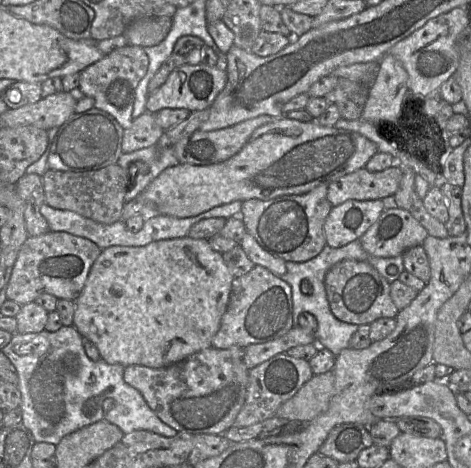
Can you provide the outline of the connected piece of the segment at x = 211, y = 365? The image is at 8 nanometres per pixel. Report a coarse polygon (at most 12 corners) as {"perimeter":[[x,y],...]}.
{"perimeter":[[244,348],[123,379],[177,433],[224,435],[246,399]]}

